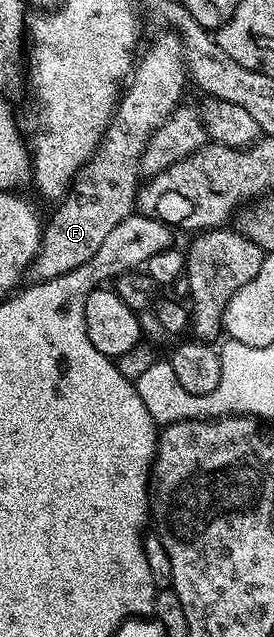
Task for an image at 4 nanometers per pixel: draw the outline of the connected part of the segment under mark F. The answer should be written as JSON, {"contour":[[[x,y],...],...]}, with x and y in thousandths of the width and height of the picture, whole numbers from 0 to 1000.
{"contour":[[[624,47],[599,49],[526,82],[515,94],[496,96],[347,243],[288,268],[245,309],[212,319],[215,331],[190,339],[186,350],[168,350],[142,394],[109,416],[139,441],[266,427],[321,411],[339,396],[354,396],[354,389],[369,389],[369,381],[398,372],[398,363],[485,334],[493,308],[515,290],[515,239],[529,239],[544,214],[558,214],[558,207],[617,188],[631,174],[653,171],[675,132],[682,115],[653,55]]]}

